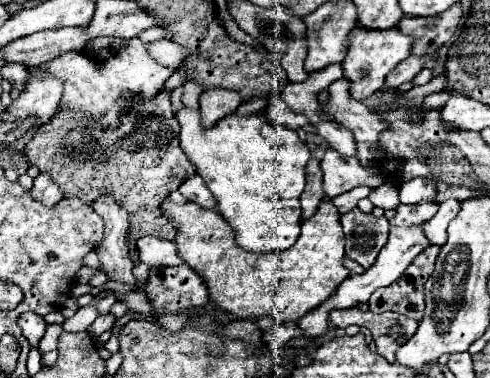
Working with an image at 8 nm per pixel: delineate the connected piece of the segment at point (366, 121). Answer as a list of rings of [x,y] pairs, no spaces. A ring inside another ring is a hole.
[[[342,77],[328,86],[330,90],[330,108],[326,114],[344,124],[350,132],[354,132],[358,160],[362,166],[380,160],[382,154],[378,152],[378,132],[386,128],[380,116],[376,116],[370,108],[350,95],[350,82]]]

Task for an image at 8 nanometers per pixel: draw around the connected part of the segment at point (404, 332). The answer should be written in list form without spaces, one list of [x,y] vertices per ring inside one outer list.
[[[348,308],[348,310],[334,310],[330,312],[330,322],[336,328],[346,326],[366,326],[376,342],[376,352],[384,356],[388,362],[396,362],[396,350],[414,336],[418,322],[402,316],[398,312],[362,312],[360,308]]]

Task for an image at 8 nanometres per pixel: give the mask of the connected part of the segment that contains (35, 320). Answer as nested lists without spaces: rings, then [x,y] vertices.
[[[26,312],[26,314],[20,316],[18,326],[22,328],[22,332],[24,332],[24,336],[28,338],[30,346],[32,346],[32,348],[38,348],[42,336],[44,336],[44,332],[46,332],[46,322],[44,322],[44,318],[38,316],[38,314],[34,314],[34,312]]]

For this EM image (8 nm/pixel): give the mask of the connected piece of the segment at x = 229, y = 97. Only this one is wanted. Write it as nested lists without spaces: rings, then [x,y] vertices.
[[[210,88],[204,90],[200,96],[200,112],[202,112],[202,124],[210,128],[216,124],[218,118],[224,118],[228,114],[234,114],[240,106],[242,96],[236,90],[226,88]]]

